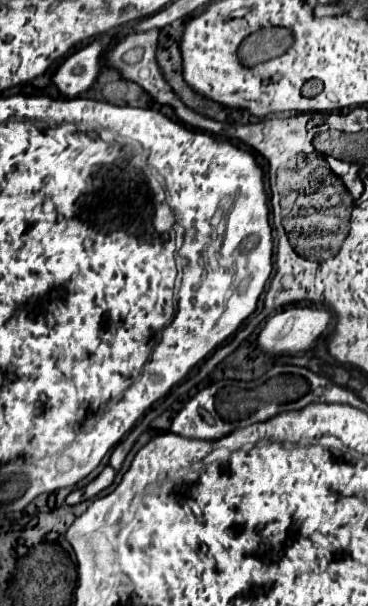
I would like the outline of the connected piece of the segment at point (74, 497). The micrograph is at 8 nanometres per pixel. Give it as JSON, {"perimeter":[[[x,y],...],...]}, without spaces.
{"perimeter":[[[107,465],[87,487],[73,491],[73,493],[65,499],[67,505],[77,505],[77,503],[81,503],[81,501],[93,499],[97,493],[101,493],[103,489],[107,489],[107,487],[113,483],[113,479],[115,479],[115,471],[113,471],[113,467]]]}

